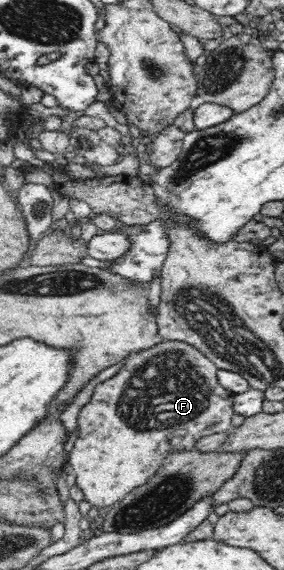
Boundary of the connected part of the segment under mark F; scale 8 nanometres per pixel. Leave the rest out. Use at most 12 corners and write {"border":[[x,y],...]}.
{"border":[[166,340],[78,410],[72,482],[104,511],[233,426],[236,394]]}

